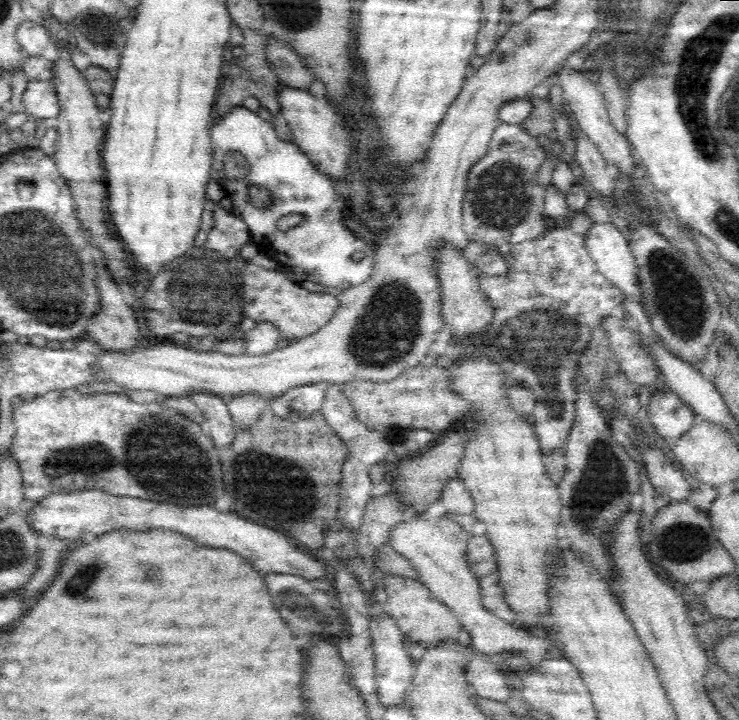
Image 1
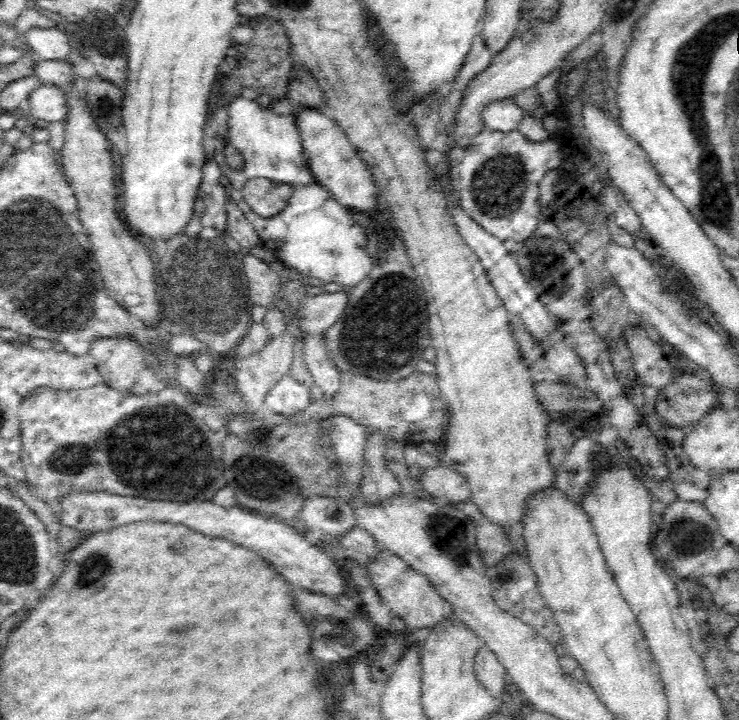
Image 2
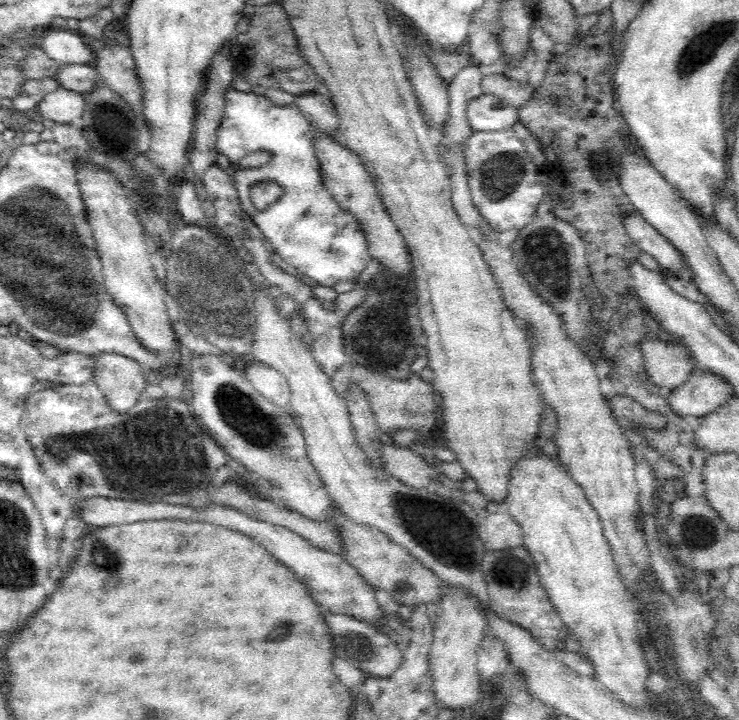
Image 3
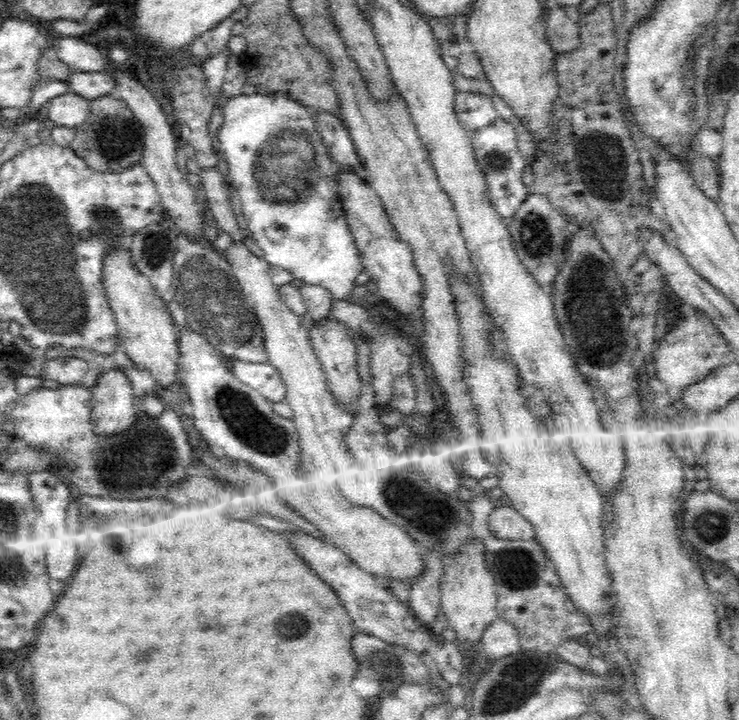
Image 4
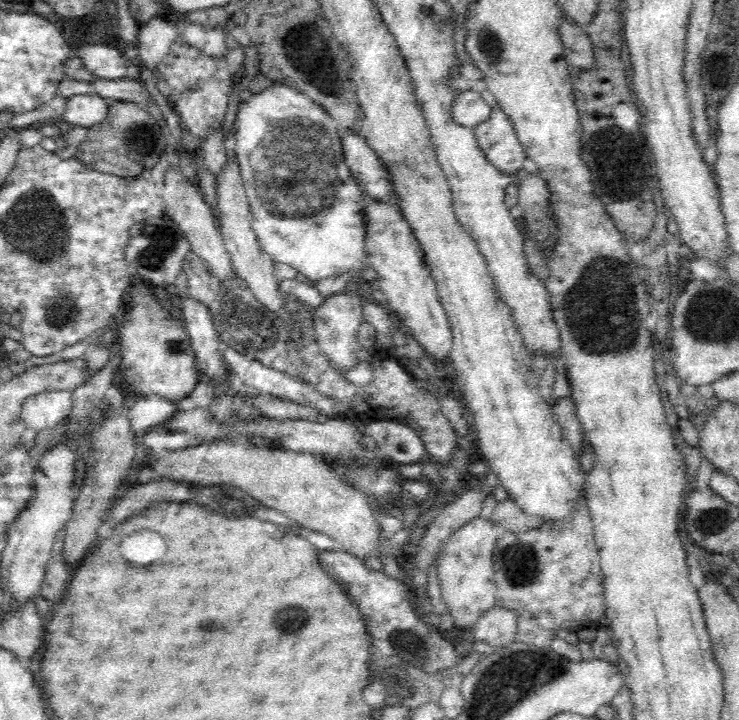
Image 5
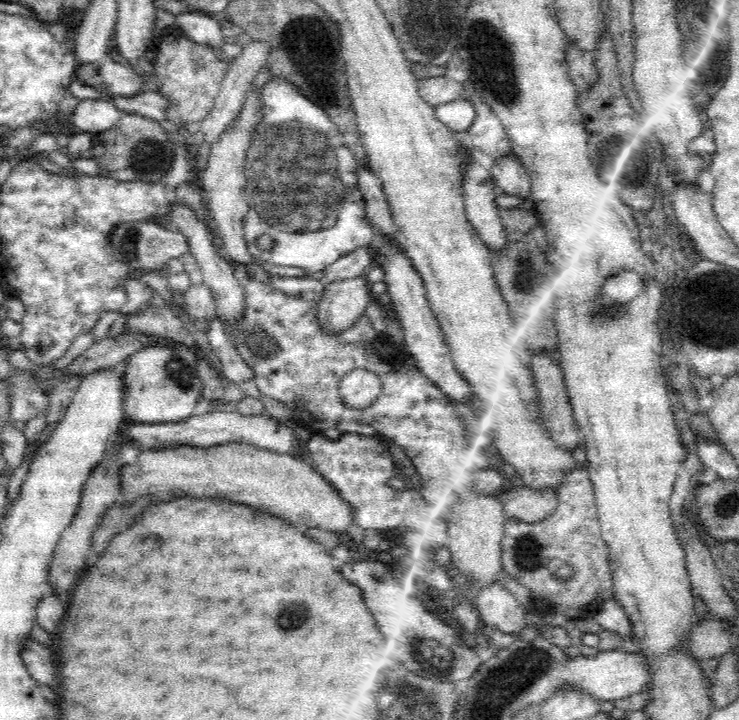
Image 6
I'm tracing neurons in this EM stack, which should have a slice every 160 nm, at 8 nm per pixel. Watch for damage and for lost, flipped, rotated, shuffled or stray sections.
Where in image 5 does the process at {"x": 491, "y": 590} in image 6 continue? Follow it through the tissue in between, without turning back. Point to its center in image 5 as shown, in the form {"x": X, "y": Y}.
{"x": 498, "y": 628}

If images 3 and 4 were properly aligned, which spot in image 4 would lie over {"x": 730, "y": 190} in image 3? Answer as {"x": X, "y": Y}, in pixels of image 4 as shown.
{"x": 725, "y": 191}

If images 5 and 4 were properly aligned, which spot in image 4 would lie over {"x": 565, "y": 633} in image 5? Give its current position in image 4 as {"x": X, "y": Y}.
{"x": 570, "y": 632}

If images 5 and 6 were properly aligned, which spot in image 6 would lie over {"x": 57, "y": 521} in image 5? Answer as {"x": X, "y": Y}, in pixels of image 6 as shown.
{"x": 54, "y": 526}

